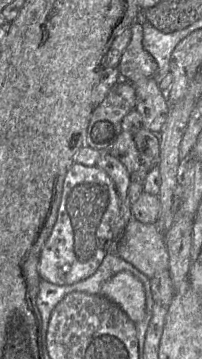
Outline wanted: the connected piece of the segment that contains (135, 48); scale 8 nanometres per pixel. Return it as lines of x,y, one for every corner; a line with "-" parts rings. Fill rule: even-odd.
134,22
132,37
119,64
122,79
136,82
142,78
158,77
158,64
143,46
143,25

